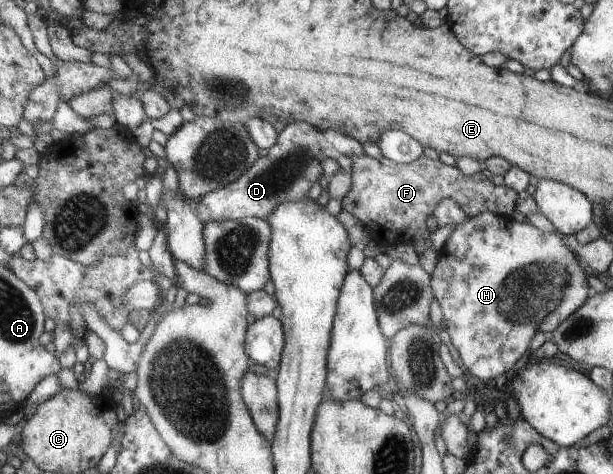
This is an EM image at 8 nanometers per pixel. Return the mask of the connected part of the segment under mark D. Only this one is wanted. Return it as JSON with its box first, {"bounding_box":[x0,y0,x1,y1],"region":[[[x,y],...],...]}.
{"bounding_box":[196,121,363,223],"region":[[[300,121],[287,124],[266,157],[259,157],[234,182],[196,200],[198,217],[204,223],[238,220],[247,216],[266,220],[279,204],[297,200],[309,193],[312,183],[323,175],[320,159],[330,157],[337,161],[340,155],[352,159],[363,154],[362,144],[338,131],[322,130]]]}

